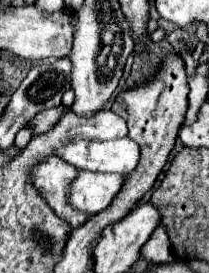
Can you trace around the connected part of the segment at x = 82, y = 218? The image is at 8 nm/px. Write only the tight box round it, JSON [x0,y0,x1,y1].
[34,157,90,233]

